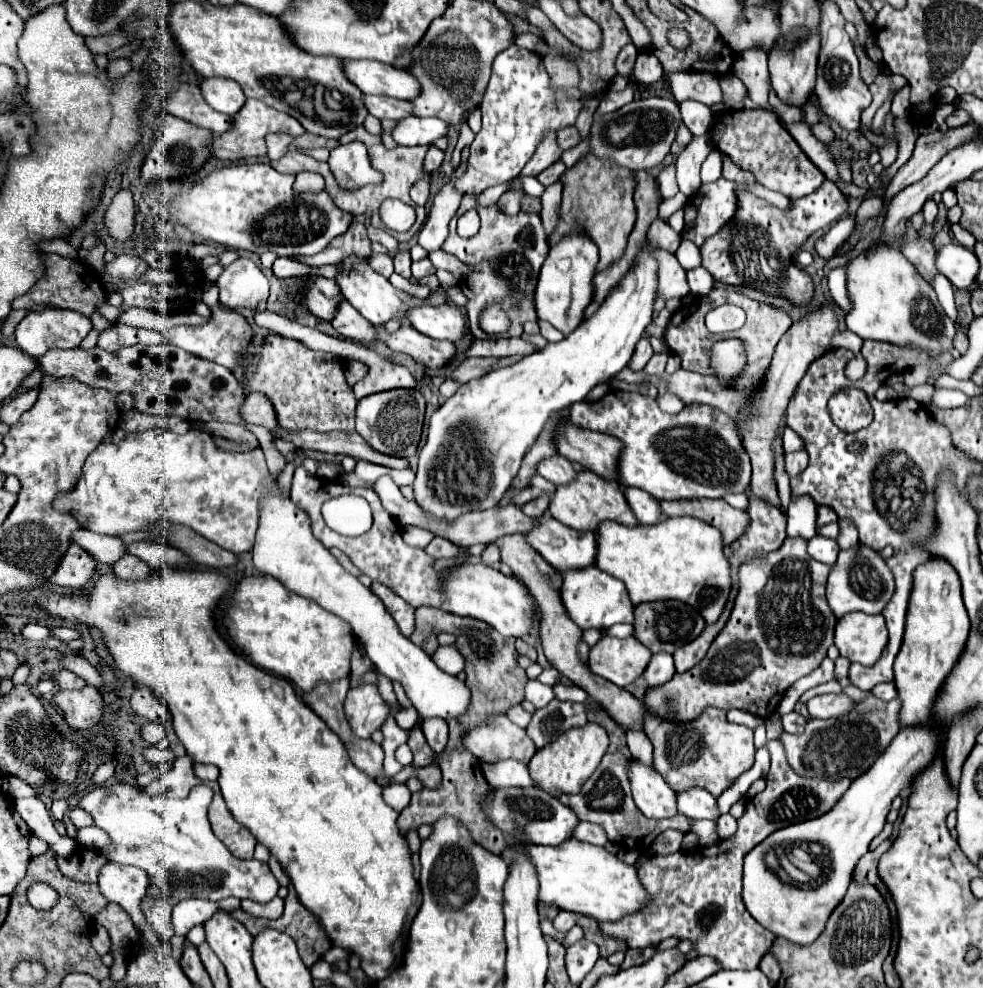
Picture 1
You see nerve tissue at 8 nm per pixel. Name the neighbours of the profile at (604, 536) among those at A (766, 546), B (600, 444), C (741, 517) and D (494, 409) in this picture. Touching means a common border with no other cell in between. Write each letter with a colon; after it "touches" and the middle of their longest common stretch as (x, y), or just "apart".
A: touches (728, 561)
B: apart
C: touches (703, 522)
D: apart

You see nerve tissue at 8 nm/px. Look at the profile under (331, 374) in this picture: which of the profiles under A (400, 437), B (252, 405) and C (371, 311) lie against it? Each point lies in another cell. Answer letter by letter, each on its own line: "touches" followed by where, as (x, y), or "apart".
A: touches (353, 416)
B: touches (271, 402)
C: apart

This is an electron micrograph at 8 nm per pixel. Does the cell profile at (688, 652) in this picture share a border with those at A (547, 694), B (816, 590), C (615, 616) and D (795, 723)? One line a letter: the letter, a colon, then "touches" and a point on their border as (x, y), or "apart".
A: apart
B: touches (705, 653)
C: apart
D: apart

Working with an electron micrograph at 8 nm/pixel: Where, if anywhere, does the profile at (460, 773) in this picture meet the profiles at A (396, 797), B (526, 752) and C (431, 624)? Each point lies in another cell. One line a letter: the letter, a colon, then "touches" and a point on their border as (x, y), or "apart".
A: touches (408, 804)
B: touches (474, 755)
C: touches (454, 749)

